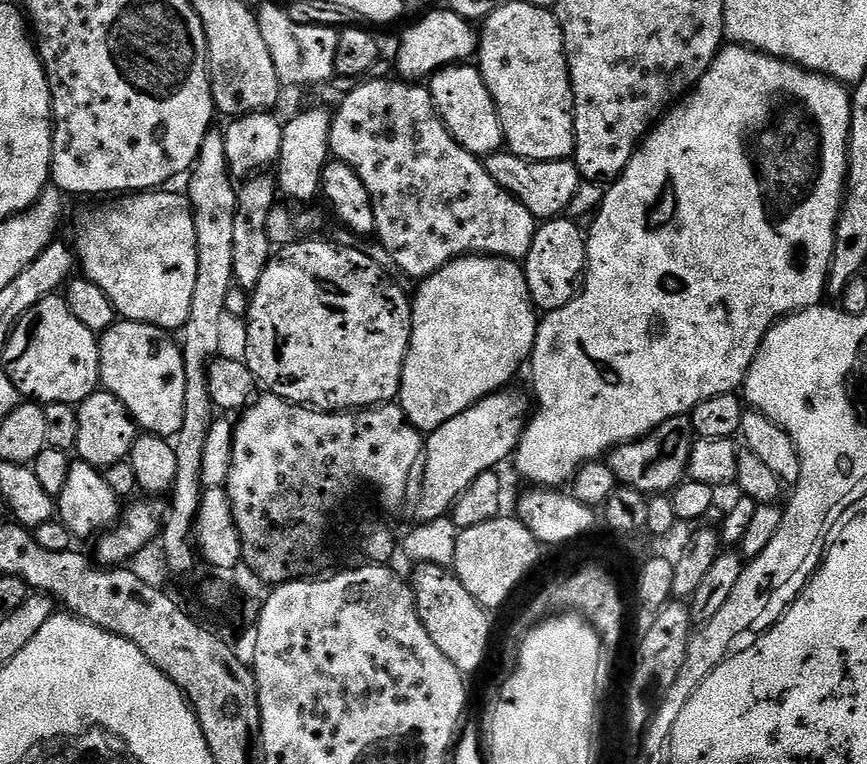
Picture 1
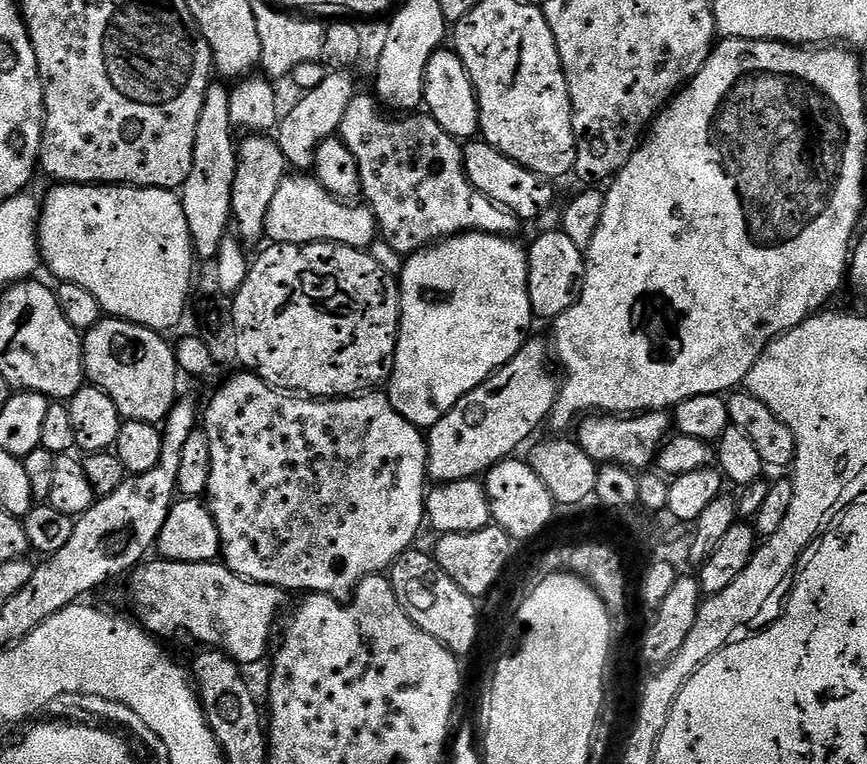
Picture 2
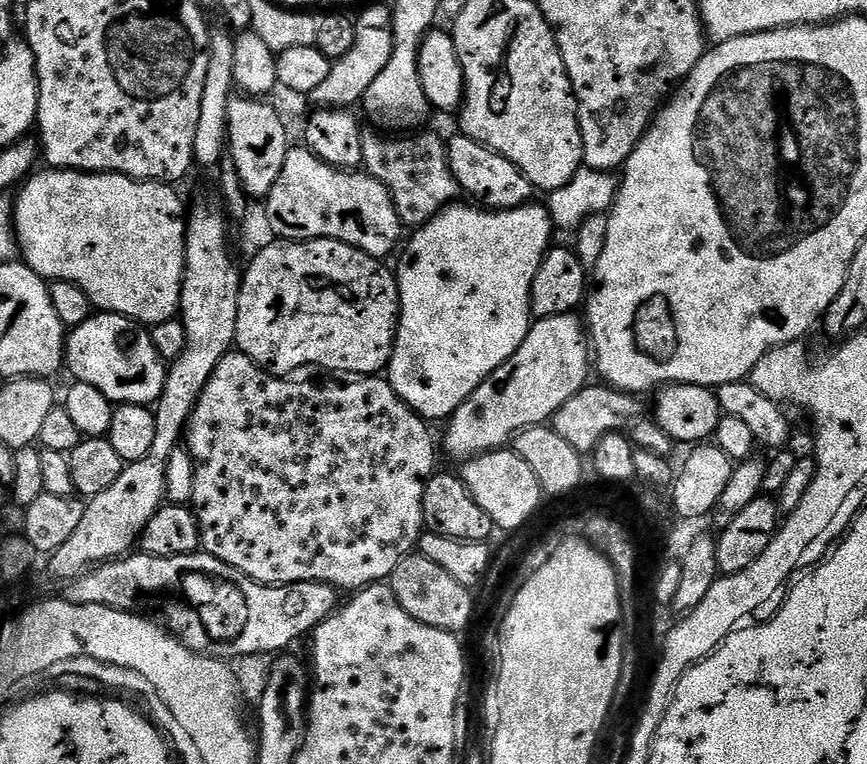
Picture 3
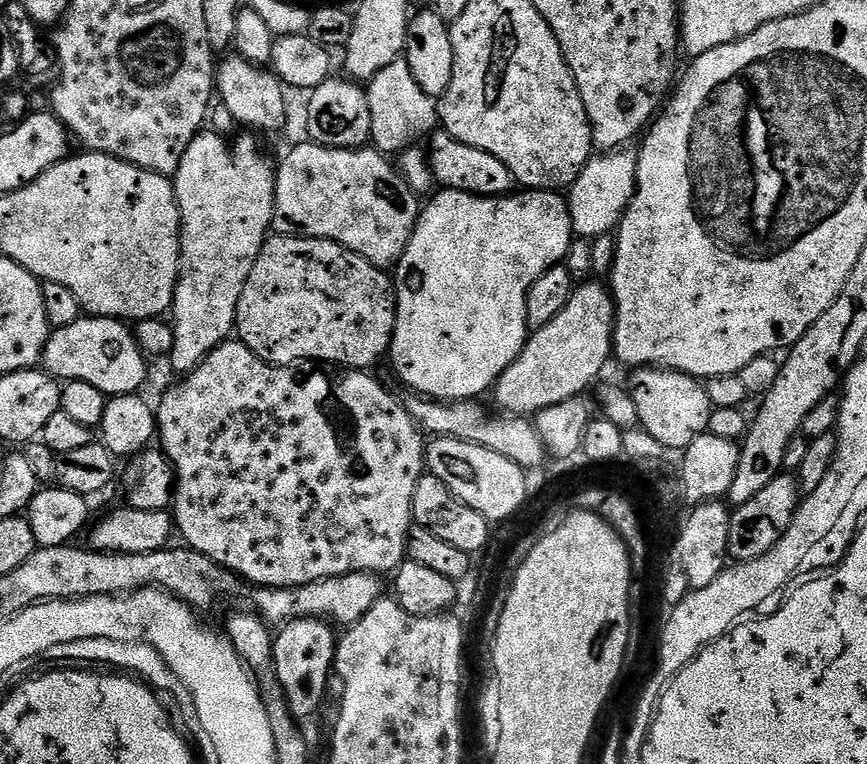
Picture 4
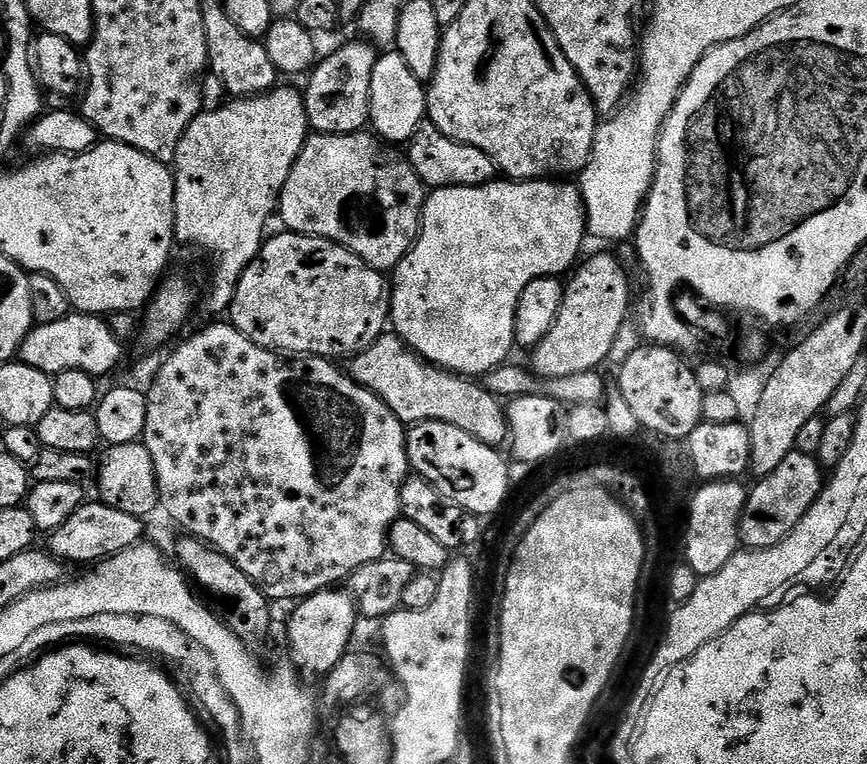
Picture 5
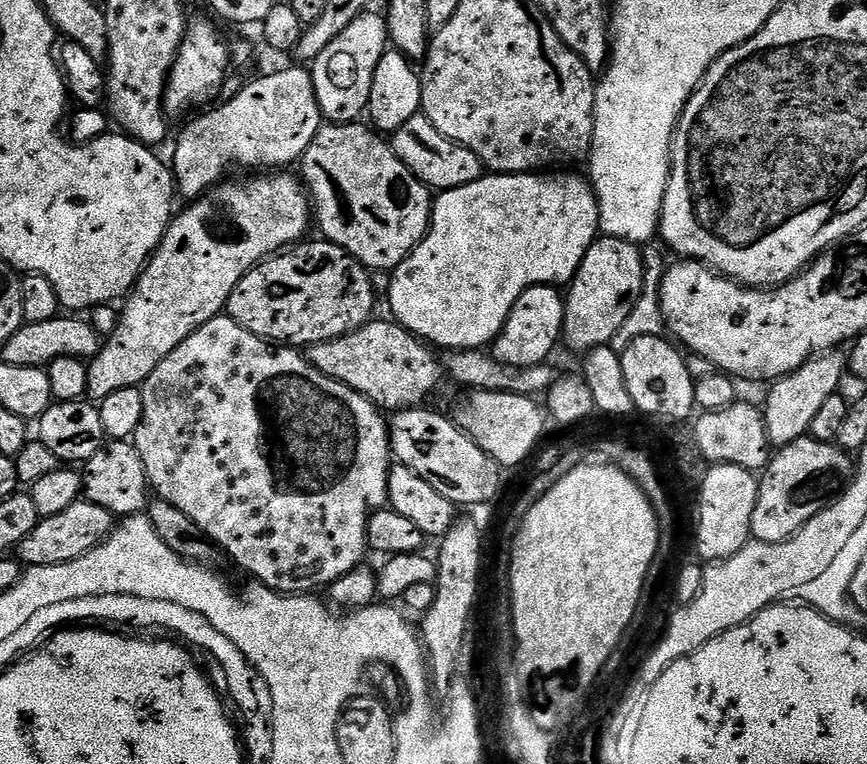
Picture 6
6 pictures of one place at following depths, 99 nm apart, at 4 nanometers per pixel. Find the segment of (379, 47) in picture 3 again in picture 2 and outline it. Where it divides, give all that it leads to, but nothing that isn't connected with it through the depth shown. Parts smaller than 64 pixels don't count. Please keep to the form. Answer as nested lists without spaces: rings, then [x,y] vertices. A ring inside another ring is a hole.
[[[348,70],[329,71],[321,85],[305,91],[298,106],[280,121],[274,139],[288,166],[296,170],[311,169],[315,165],[320,143],[333,139],[339,133],[342,118],[346,118],[346,106],[350,106],[352,99],[358,95],[352,75]]]

